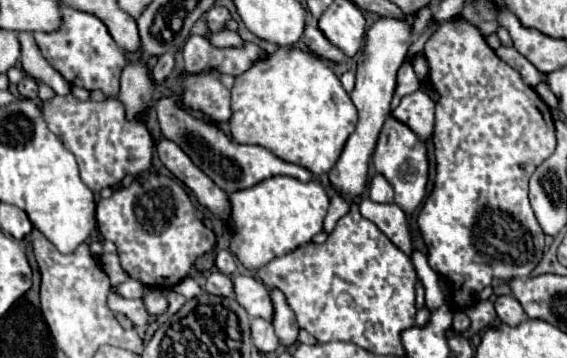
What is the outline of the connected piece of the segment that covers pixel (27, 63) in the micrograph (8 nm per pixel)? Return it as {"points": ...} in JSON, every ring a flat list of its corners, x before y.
{"points":[[19,33,21,43,21,67,23,71,33,77,35,81,43,81,49,85,57,95,67,95,71,85,47,63,47,59,41,55,35,39,31,33]]}

